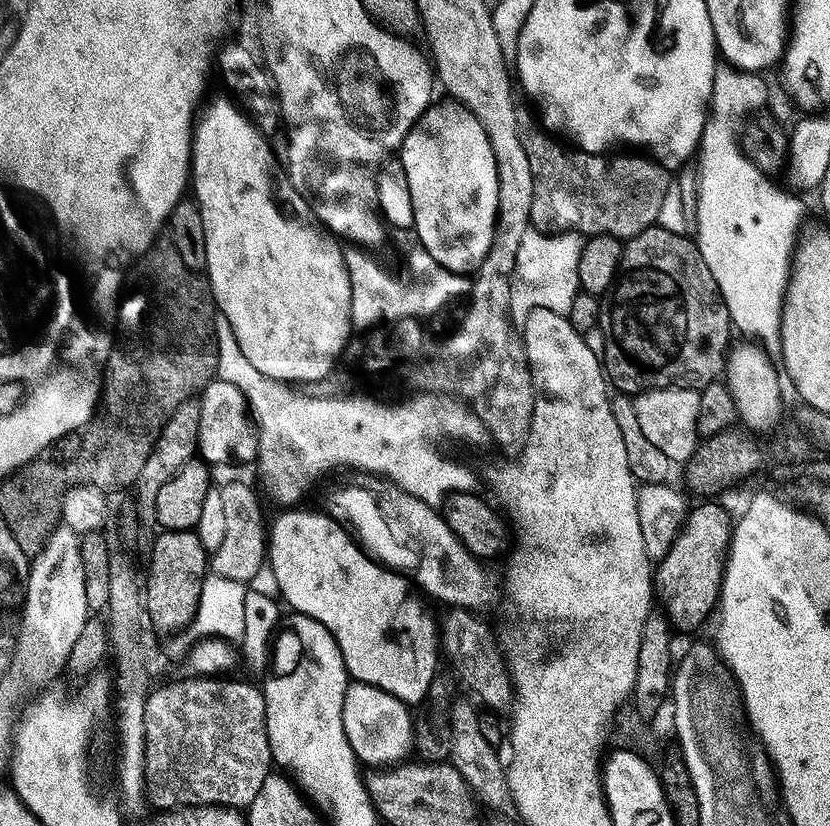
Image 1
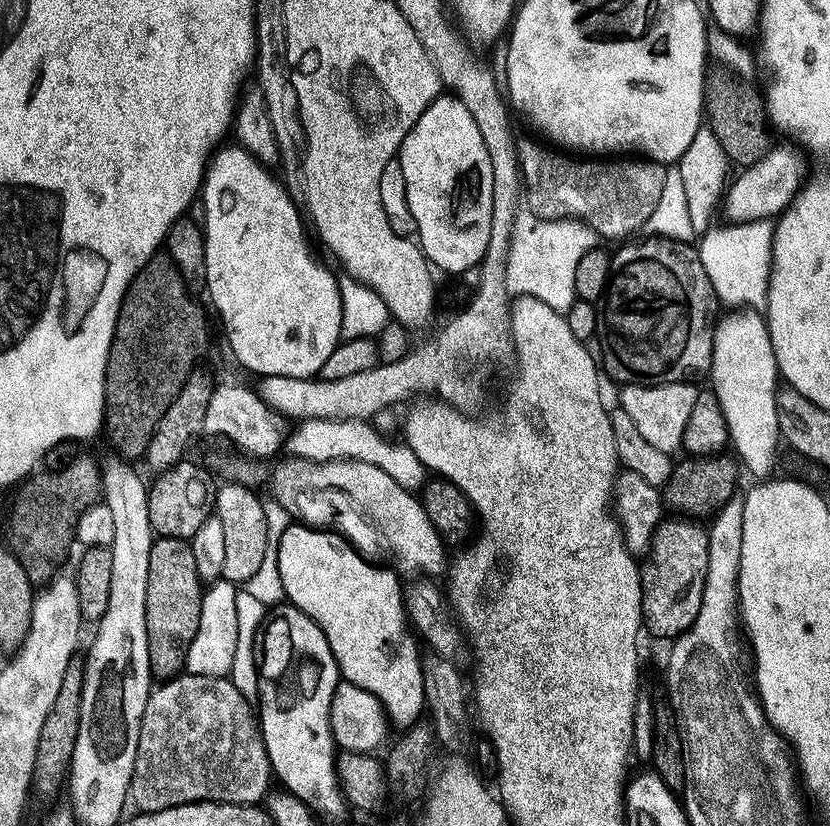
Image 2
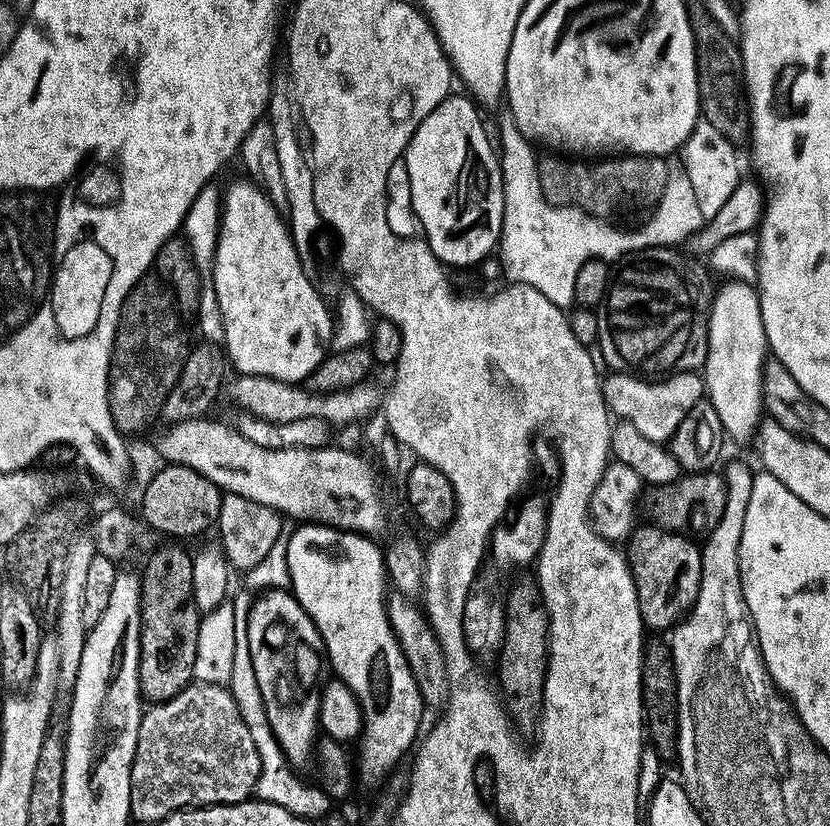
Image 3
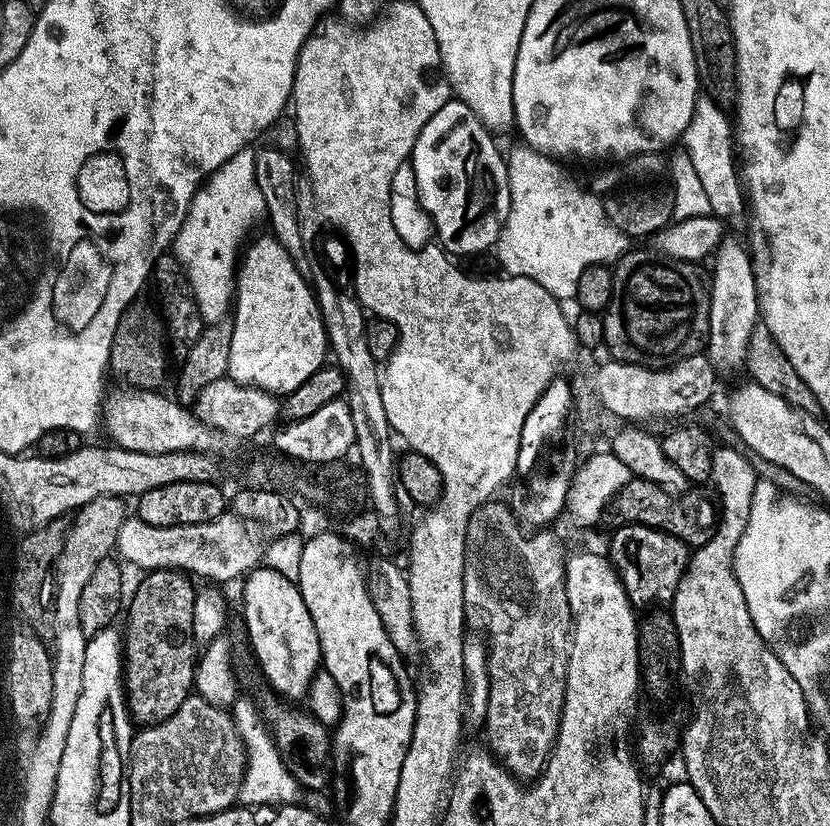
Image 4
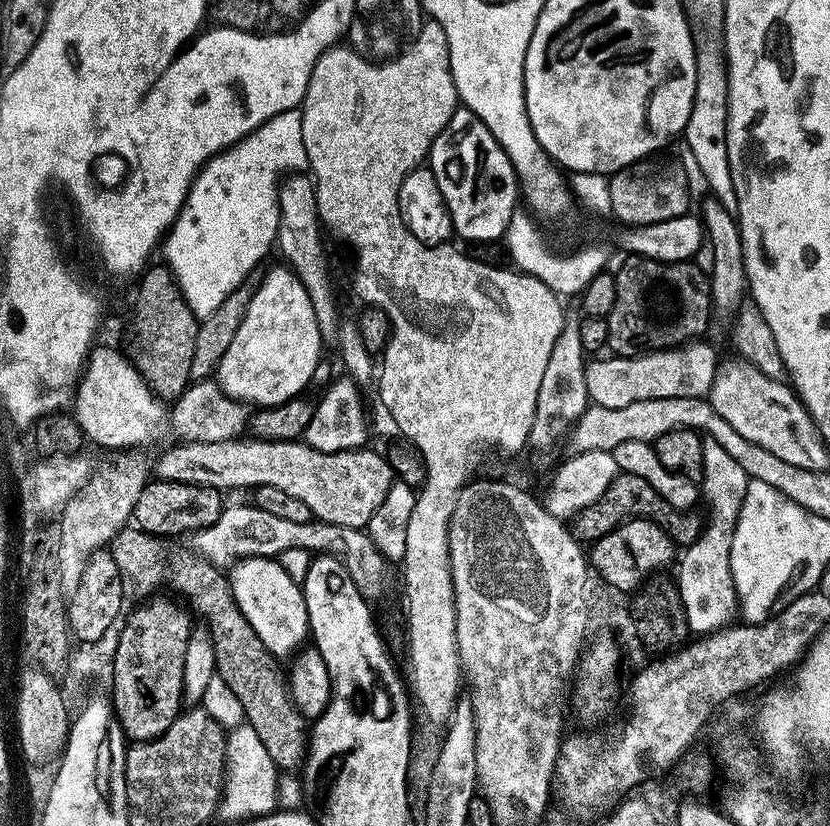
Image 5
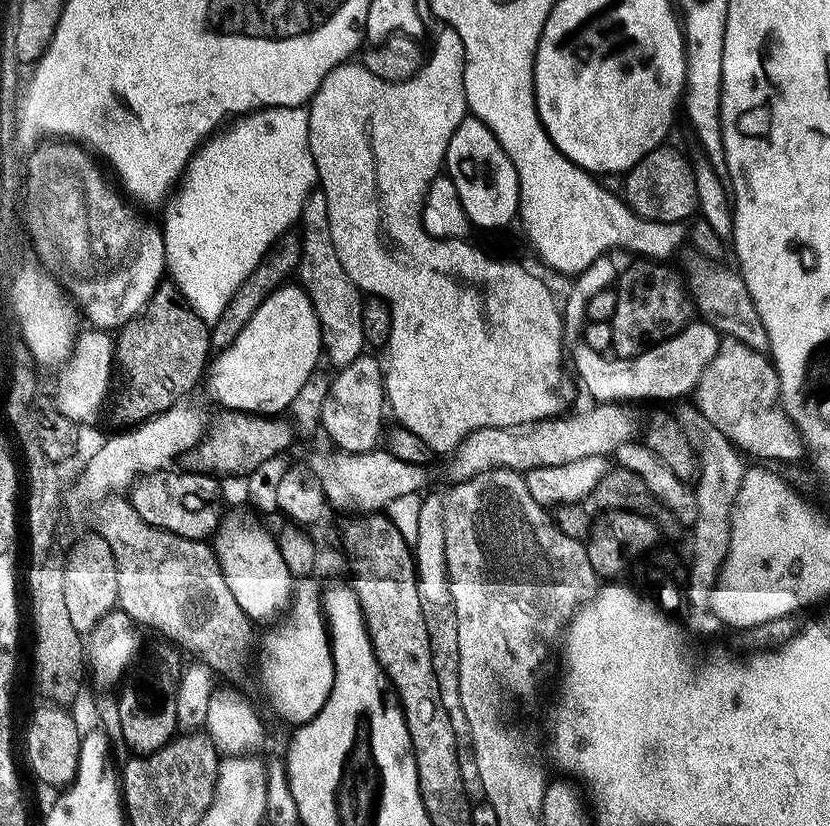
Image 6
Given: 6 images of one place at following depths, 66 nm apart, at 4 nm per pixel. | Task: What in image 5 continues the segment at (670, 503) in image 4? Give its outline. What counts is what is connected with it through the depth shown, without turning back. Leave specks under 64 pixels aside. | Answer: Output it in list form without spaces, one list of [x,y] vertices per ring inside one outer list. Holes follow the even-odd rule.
[[[620,472],[593,505],[586,506],[572,517],[570,531],[581,542],[595,542],[606,534],[610,534],[610,530],[614,530],[627,519],[649,520],[667,534],[673,545],[687,546],[699,538],[700,532],[704,528],[704,520],[692,515],[696,514],[685,514],[681,509],[670,506],[670,502],[666,502],[666,498],[662,498],[658,494],[658,490],[654,490],[654,486],[650,486],[650,482],[646,482],[646,478],[642,478],[638,474]]]

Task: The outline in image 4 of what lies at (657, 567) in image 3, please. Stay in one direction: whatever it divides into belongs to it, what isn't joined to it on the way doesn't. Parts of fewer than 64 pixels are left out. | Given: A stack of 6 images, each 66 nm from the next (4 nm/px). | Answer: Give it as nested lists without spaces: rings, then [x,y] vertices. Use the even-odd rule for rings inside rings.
[[[621,524],[615,529],[606,555],[628,592],[633,605],[664,606],[672,601],[678,582],[688,565],[690,549],[676,536],[641,524]]]

